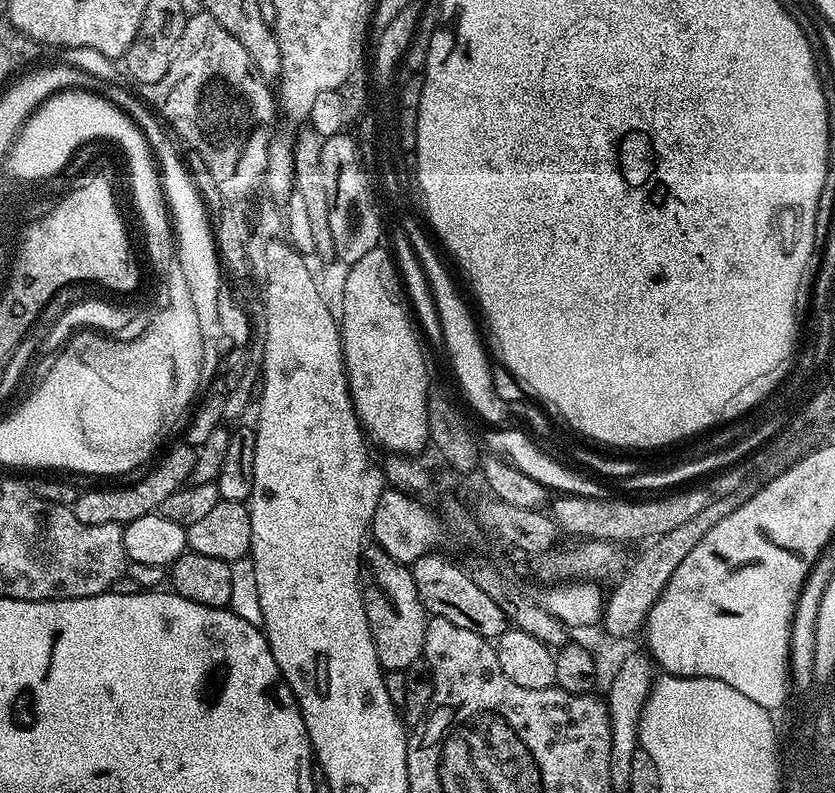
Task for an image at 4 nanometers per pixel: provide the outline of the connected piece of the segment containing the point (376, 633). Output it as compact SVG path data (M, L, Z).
M378 546L365 547L362 553L362 591L380 667L390 671L405 671L415 660L423 657L429 621L418 594L418 586L414 586L411 567L390 558L390 554Z

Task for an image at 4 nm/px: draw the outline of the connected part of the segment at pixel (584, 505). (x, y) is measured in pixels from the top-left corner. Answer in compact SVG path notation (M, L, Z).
M692 486L686 490L676 490L661 495L661 500L640 500L644 498L626 498L630 500L599 500L594 497L557 495L550 504L550 515L556 521L561 533L582 540L610 540L621 546L636 544L639 540L651 542L657 536L670 534L677 526L690 522L694 514L706 510L710 496L700 488Z

